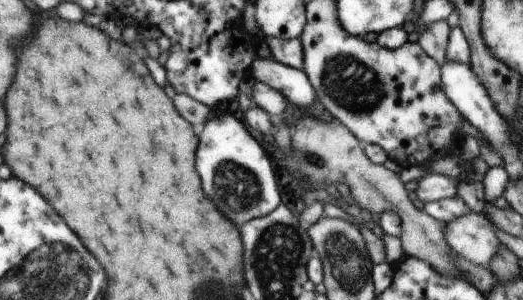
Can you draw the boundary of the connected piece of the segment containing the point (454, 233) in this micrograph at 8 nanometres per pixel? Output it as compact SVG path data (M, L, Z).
M470 212L447 225L446 239L455 253L475 265L489 269L502 245L494 225L476 212Z

